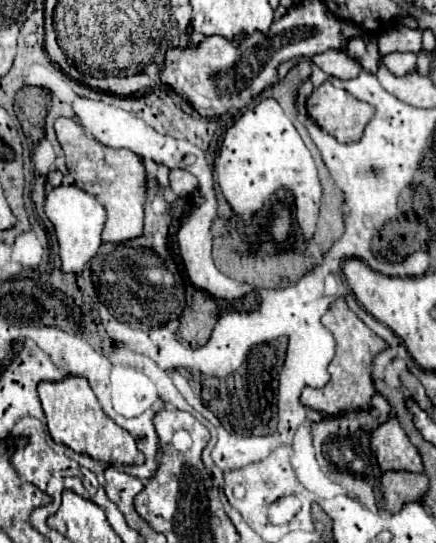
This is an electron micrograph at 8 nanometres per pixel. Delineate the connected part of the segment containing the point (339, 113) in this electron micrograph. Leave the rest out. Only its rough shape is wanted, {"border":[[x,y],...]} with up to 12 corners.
{"border":[[323,82],[309,116],[339,142],[363,136],[375,108]]}

